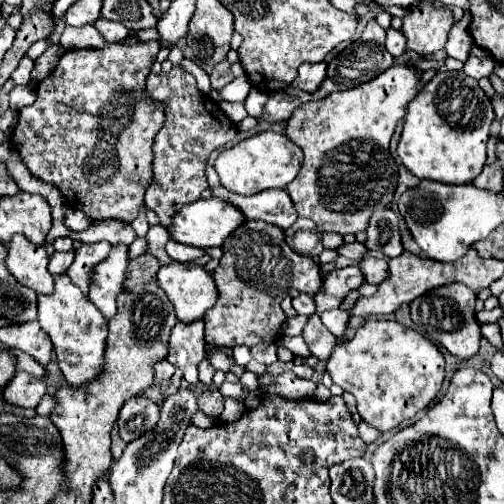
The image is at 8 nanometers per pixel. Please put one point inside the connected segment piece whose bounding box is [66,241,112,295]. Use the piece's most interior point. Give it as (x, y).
(81, 272)

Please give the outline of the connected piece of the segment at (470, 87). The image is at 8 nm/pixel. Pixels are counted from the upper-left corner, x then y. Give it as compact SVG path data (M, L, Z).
M438 71L406 107L398 157L418 179L446 185L472 183L486 163L486 143L490 139L492 121L492 103L476 79L464 75L464 71Z

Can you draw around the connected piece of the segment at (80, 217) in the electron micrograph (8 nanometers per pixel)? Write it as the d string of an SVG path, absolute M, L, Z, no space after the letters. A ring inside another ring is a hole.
M68 209L68 211L66 211L66 219L64 219L64 223L66 223L66 227L72 229L72 231L84 231L84 229L90 227L92 221L90 221L88 215L84 215L82 211Z

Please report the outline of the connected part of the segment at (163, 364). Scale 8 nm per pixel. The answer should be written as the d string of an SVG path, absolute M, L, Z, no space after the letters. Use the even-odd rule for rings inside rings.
M162 359L162 361L158 361L158 363L154 365L154 381L156 381L156 383L160 383L160 381L170 381L172 373L174 373L174 365L168 363L166 359Z

